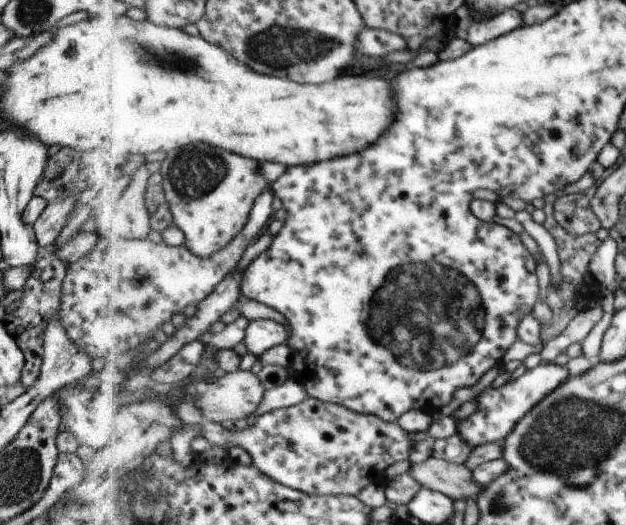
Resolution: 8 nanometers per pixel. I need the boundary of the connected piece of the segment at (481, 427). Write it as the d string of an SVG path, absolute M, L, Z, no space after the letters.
M543 362L536 368L523 373L519 379L511 379L497 389L488 390L487 387L475 397L476 401L479 401L477 411L461 423L458 431L473 448L505 440L514 431L518 423L540 401L543 401L545 396L553 393L569 379L569 369L566 366Z

